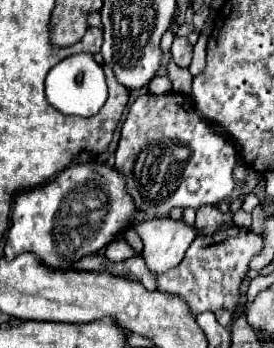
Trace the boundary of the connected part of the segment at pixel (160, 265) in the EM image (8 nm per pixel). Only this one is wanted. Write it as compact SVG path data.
M151 218L147 222L139 222L135 230L145 242L141 256L155 274L175 268L197 236L197 228L187 224L183 218Z

